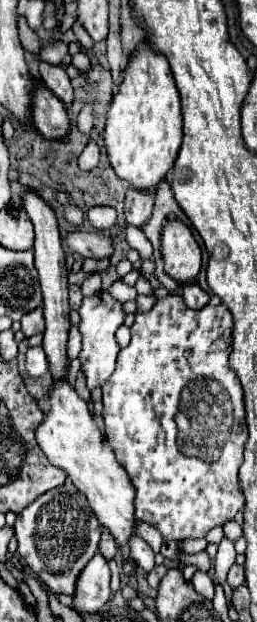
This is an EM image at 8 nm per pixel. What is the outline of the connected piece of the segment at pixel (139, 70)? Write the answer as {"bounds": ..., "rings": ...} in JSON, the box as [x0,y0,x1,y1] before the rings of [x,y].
{"bounds":[104,44,182,192],"rings":[[[140,44],[128,62],[128,68],[122,72],[118,90],[120,94],[114,96],[106,114],[104,130],[110,164],[116,176],[126,180],[132,188],[154,192],[172,170],[182,144],[180,96],[166,58],[154,54],[148,44]]]}

